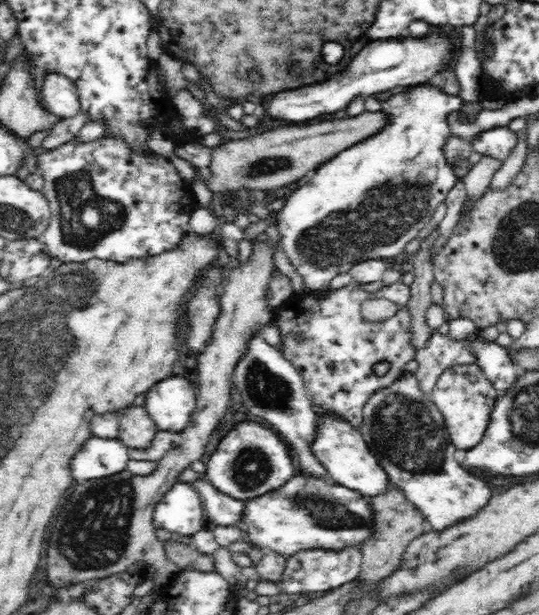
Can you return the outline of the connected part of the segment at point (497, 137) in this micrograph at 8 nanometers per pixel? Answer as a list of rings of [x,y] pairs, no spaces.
[[[496,127],[474,136],[470,140],[476,152],[491,157],[500,164],[512,156],[520,142],[520,133],[506,127]]]

